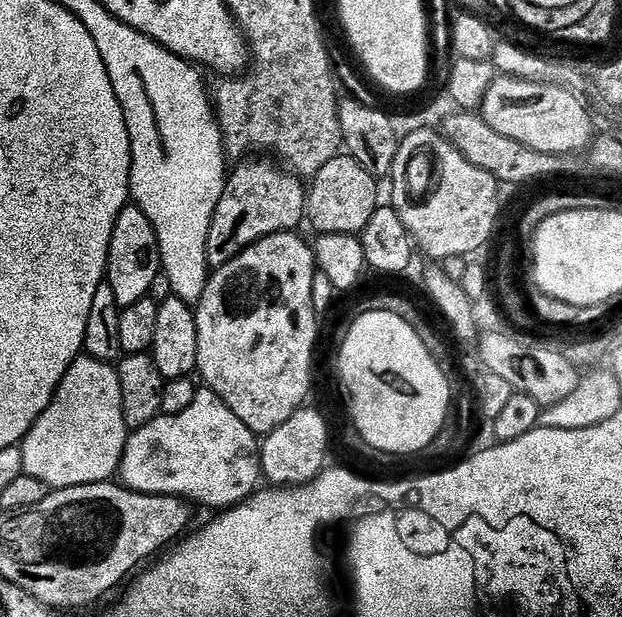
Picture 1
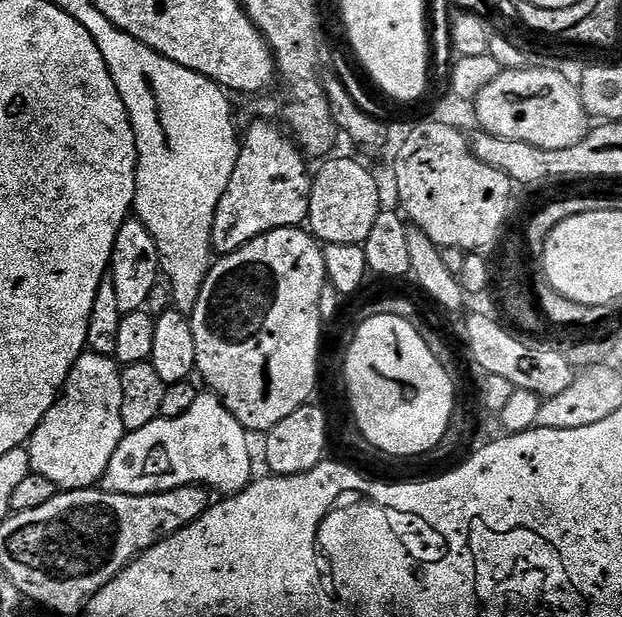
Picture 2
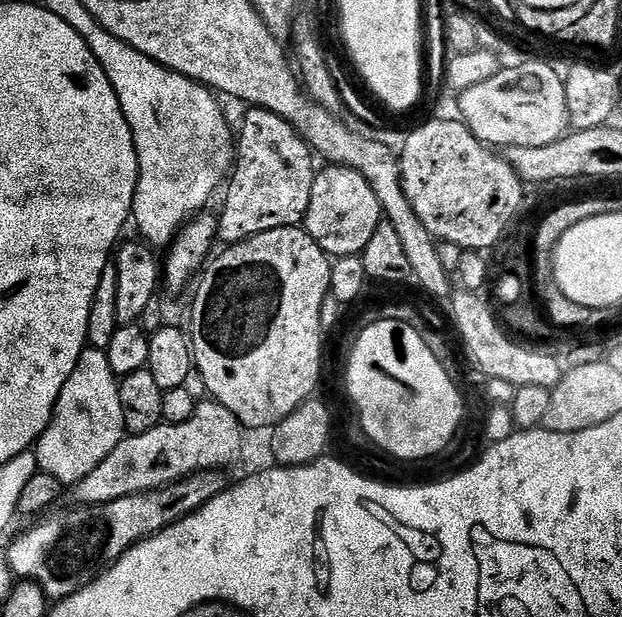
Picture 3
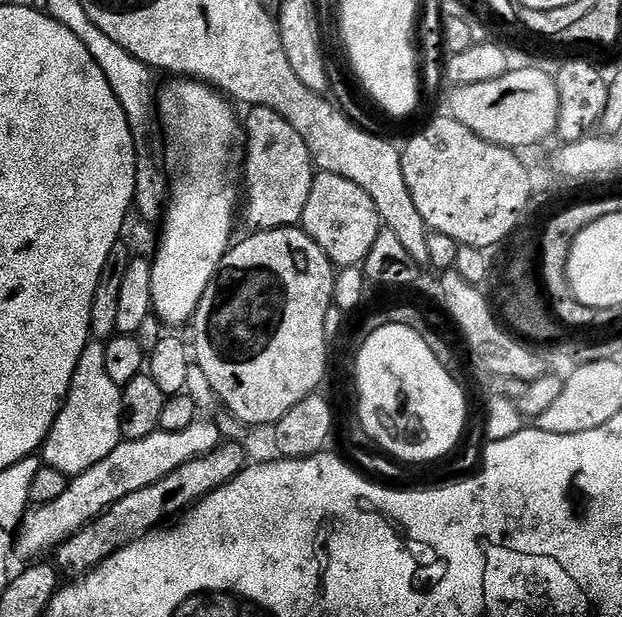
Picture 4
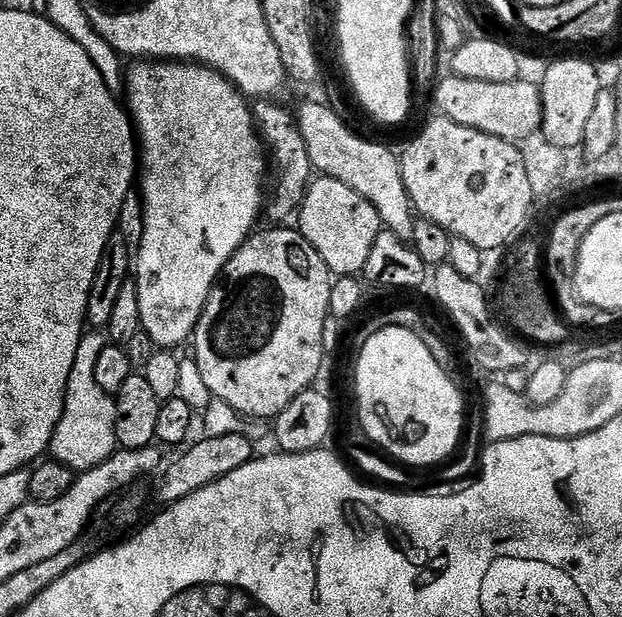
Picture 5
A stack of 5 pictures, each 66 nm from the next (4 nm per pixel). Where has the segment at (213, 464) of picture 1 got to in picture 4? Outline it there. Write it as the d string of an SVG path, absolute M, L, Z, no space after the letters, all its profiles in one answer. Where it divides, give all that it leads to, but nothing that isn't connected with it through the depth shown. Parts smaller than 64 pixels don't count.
M204 418L196 419L193 424L186 426L186 430L158 430L141 440L124 440L109 456L102 458L98 466L90 466L90 470L86 470L82 475L71 477L68 489L59 498L54 498L54 502L29 507L19 528L14 532L15 555L17 552L24 562L32 562L43 557L40 556L43 552L51 553L75 532L79 532L85 524L103 514L111 504L117 504L122 498L146 486L154 486L154 482L178 470L178 466L214 450L220 443L222 437L219 426L211 419Z

